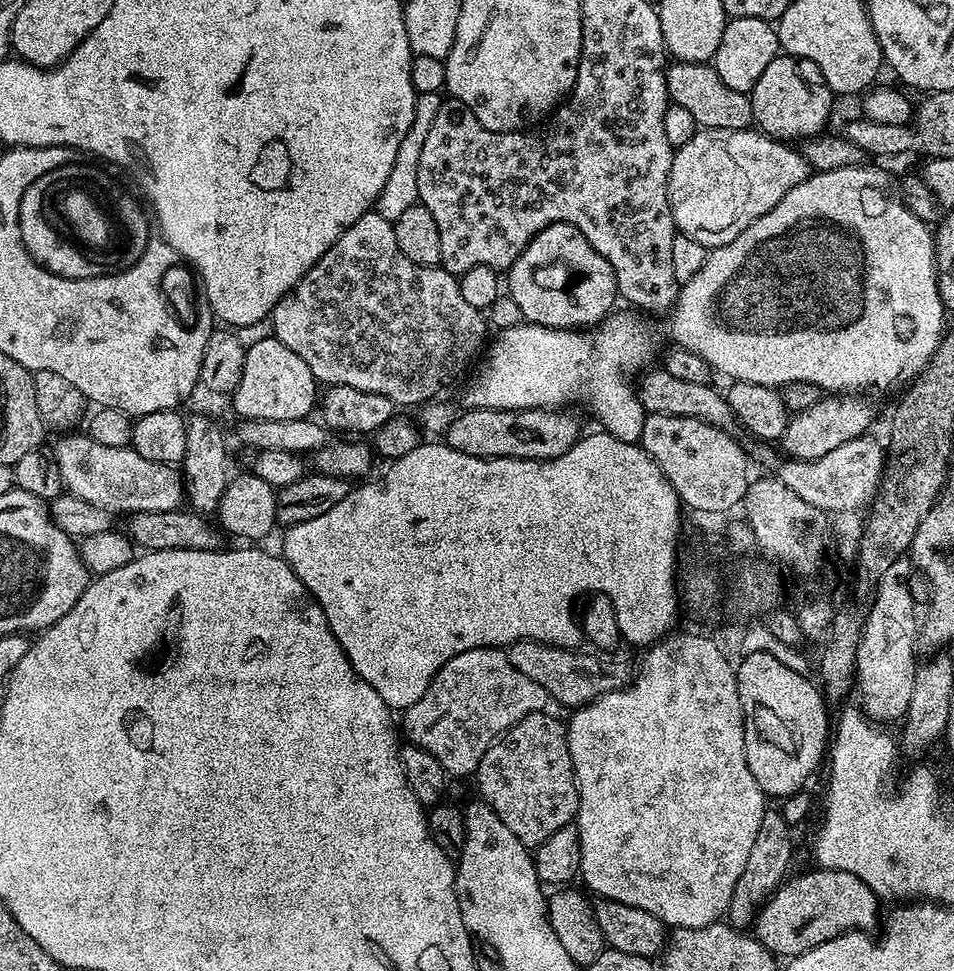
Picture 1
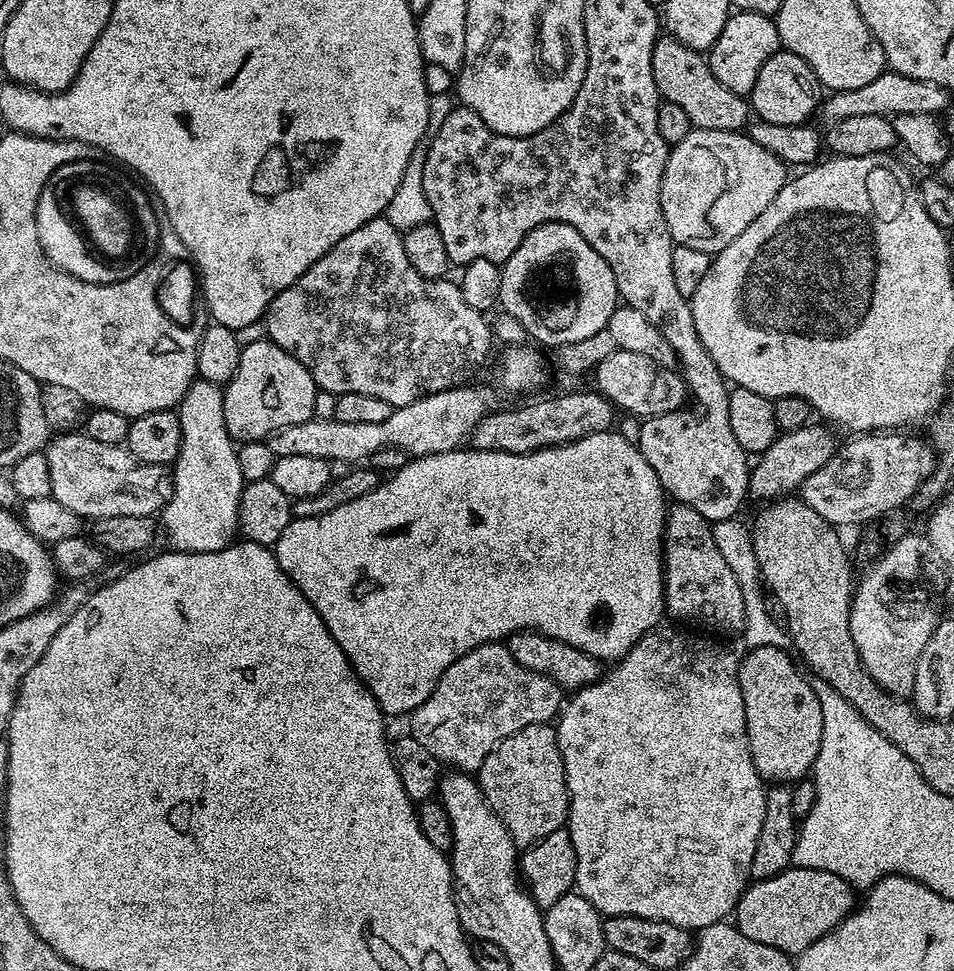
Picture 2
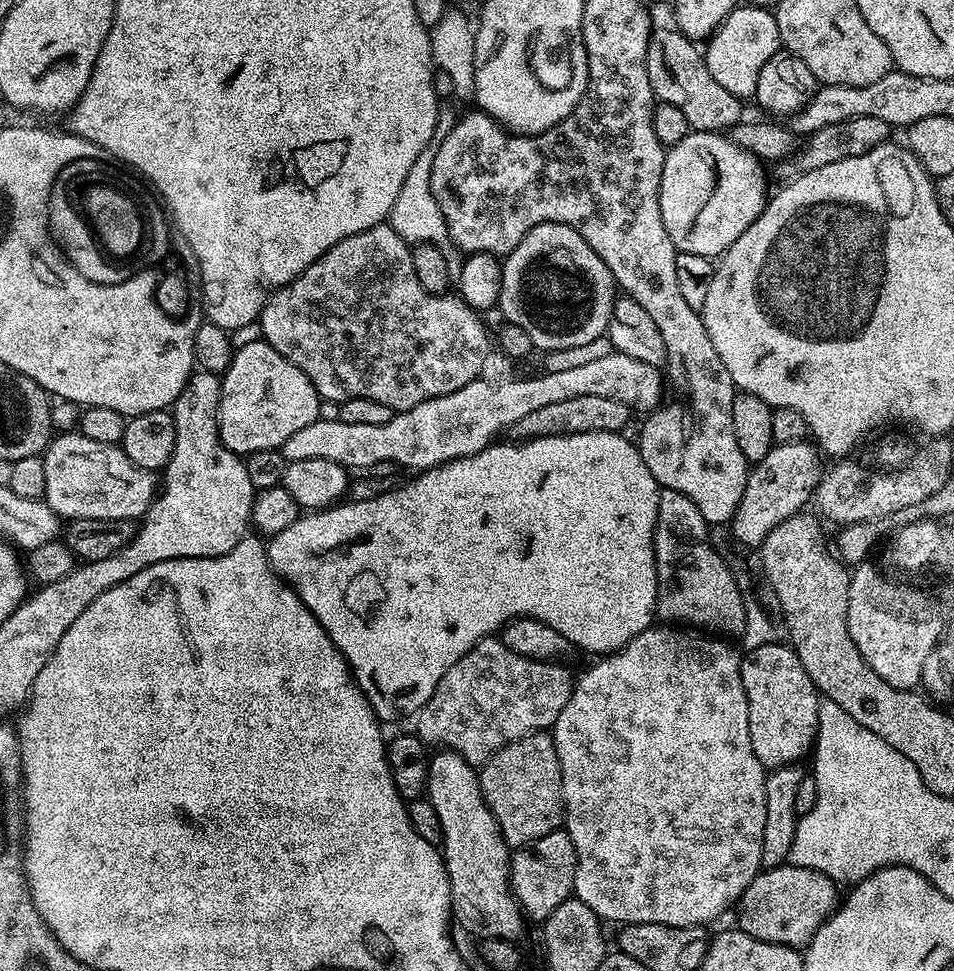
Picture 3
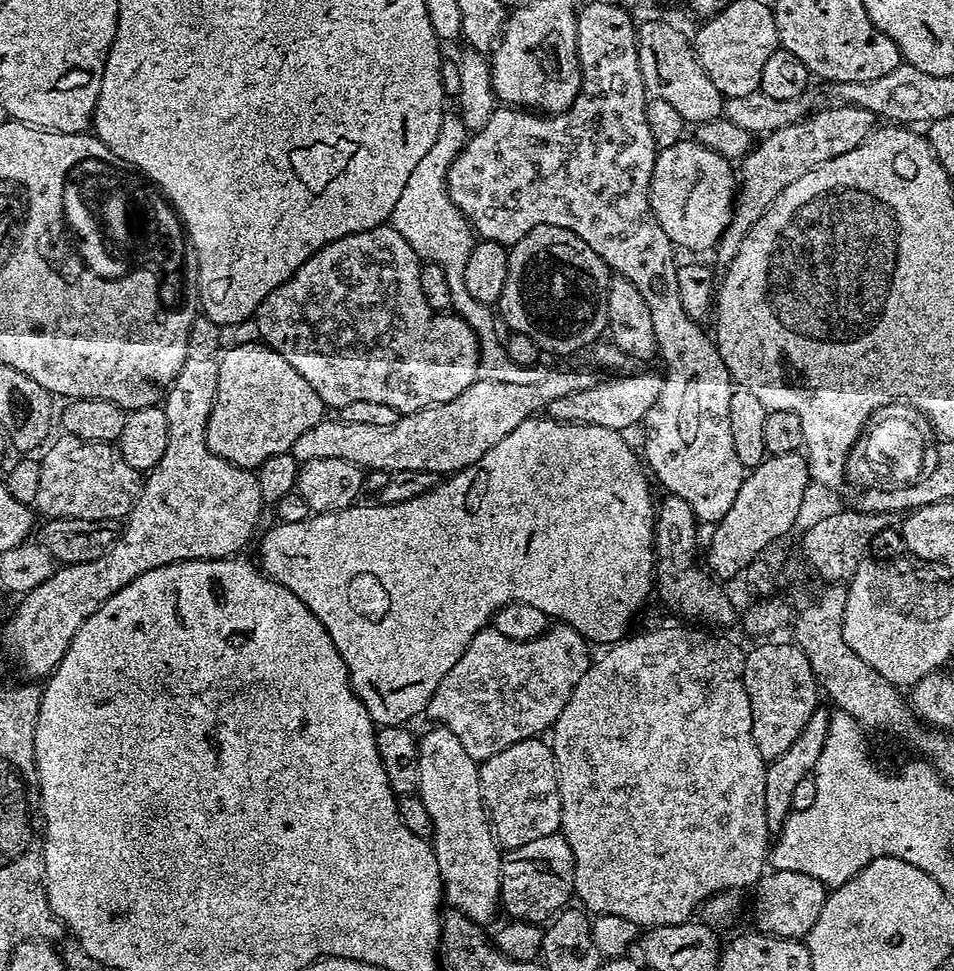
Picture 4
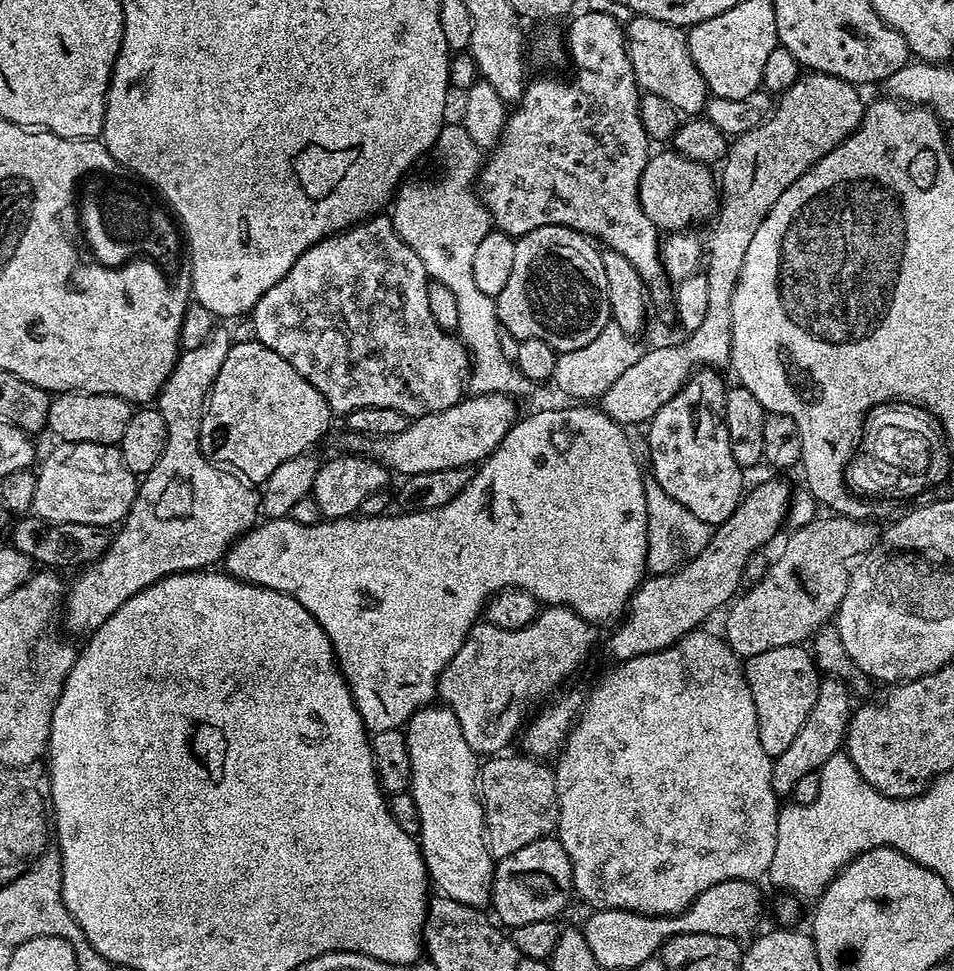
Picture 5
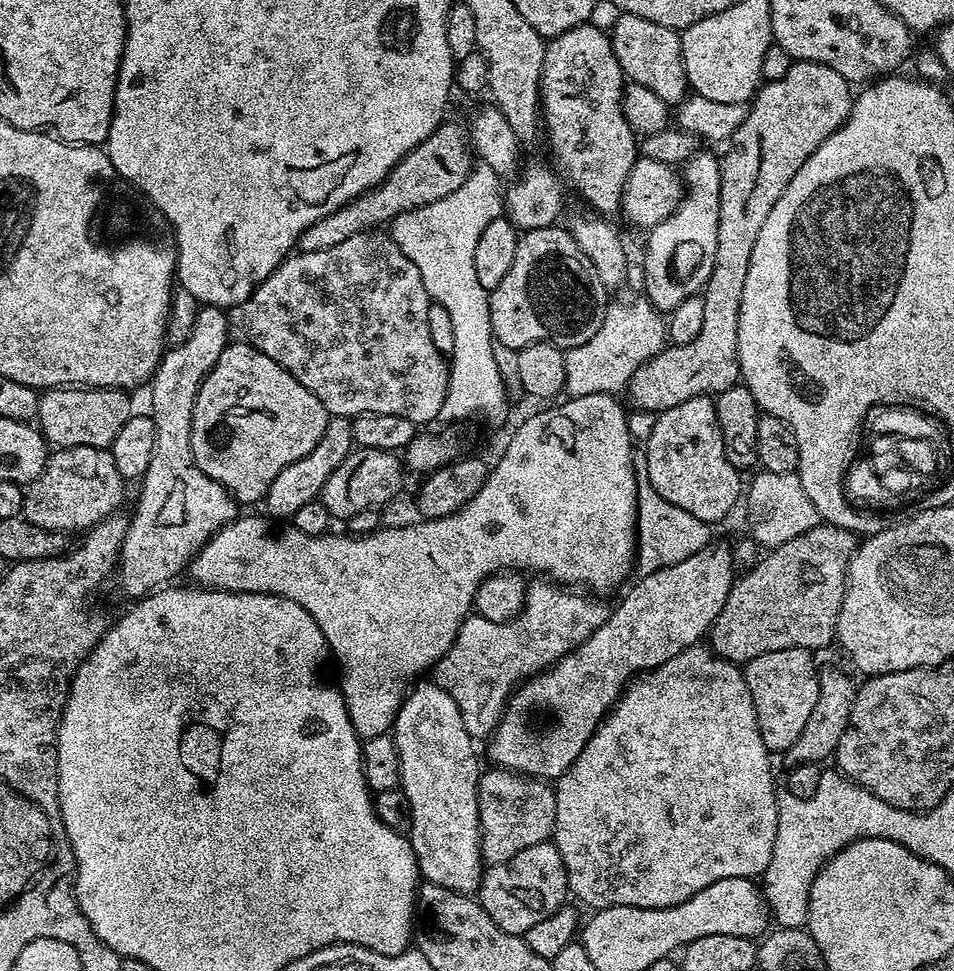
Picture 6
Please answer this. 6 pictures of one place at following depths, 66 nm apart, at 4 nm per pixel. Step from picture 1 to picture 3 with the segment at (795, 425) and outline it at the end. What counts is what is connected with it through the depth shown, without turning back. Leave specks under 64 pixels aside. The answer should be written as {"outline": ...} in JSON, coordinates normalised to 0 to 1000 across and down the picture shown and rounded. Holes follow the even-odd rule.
{"outline":[[[846,452],[827,457],[810,456],[807,468],[787,479],[782,505],[778,505],[778,517],[774,517],[774,525],[765,537],[768,554],[788,566],[796,565],[811,542],[824,538],[824,533],[840,530],[860,499],[860,474],[860,462]]]}

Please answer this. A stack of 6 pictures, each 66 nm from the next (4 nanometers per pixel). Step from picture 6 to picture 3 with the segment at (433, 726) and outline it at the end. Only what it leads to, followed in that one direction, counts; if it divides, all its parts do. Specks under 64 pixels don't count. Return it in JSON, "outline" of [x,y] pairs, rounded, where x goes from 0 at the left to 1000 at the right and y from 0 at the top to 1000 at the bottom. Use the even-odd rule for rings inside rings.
{"outline":[[[461,772],[458,775],[458,779],[454,778],[449,785],[447,822],[455,830],[455,834],[459,834],[459,843],[463,847],[463,881],[474,913],[474,941],[477,951],[482,951],[493,963],[499,964],[498,966],[520,964],[523,968],[544,969],[549,960],[551,944],[545,938],[545,930],[537,924],[537,912],[532,908],[535,874],[526,863],[518,838],[509,830],[500,792],[479,774]]]}

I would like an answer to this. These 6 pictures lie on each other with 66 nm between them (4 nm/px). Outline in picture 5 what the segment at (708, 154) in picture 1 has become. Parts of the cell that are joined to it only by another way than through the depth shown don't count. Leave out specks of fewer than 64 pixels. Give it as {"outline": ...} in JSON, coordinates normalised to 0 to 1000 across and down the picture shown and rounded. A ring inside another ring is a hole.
{"outline":[[[708,154],[699,156],[680,160],[671,184],[671,211],[693,240],[703,241],[724,236],[730,233],[725,231],[741,228],[752,217],[753,185],[743,170],[733,169]]]}

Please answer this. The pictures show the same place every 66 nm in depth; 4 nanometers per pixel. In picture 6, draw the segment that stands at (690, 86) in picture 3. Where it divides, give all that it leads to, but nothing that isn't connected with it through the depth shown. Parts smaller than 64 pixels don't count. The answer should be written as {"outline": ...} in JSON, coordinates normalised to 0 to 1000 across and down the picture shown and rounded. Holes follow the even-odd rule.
{"outline":[[[651,12],[646,25],[639,30],[639,36],[648,64],[661,85],[677,89],[677,93],[686,93],[686,97],[690,97],[690,101],[694,101],[694,105],[701,109],[708,109],[717,102],[722,90],[713,59],[715,47],[710,30],[690,27],[690,23],[669,19],[669,14]]]}

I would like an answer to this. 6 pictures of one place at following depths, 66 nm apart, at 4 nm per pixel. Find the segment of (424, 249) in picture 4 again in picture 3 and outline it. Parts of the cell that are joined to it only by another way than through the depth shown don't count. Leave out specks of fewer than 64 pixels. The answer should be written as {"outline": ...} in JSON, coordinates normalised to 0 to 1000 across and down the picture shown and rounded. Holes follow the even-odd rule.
{"outline":[[[474,105],[462,106],[461,120],[455,130],[455,138],[451,142],[447,154],[442,154],[442,159],[438,159],[438,163],[434,163],[434,171],[430,171],[430,179],[426,179],[426,187],[421,187],[421,196],[417,199],[417,204],[411,213],[409,234],[422,247],[427,247],[429,252],[455,251],[465,253],[471,250],[468,225],[463,222],[463,216],[459,212],[459,208],[455,204],[455,200],[451,194],[451,177],[455,171],[457,152],[465,145],[468,138],[472,138],[479,119],[480,114],[478,115],[478,111],[474,108]]]}

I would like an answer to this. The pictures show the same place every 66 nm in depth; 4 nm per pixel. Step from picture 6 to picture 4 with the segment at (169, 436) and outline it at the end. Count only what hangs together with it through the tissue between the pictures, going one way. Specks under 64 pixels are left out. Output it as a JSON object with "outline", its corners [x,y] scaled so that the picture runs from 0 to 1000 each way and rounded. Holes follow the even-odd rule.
{"outline":[[[198,367],[191,381],[187,381],[187,389],[182,389],[170,413],[174,435],[178,439],[178,455],[174,455],[174,468],[170,468],[166,480],[150,491],[147,510],[129,537],[126,553],[114,564],[110,564],[107,575],[99,575],[99,579],[60,584],[55,594],[44,599],[44,604],[36,604],[36,608],[20,615],[21,623],[4,647],[4,667],[17,675],[18,686],[29,695],[26,697],[53,696],[75,663],[78,653],[86,649],[86,641],[90,641],[94,632],[119,616],[128,604],[136,604],[140,595],[153,591],[153,587],[166,587],[166,583],[178,583],[192,577],[237,577],[255,570],[252,567],[263,558],[264,551],[266,556],[273,523],[278,522],[267,485],[251,482],[229,472],[220,459],[216,459],[216,435],[229,406],[230,376],[230,370],[226,369]]]}

